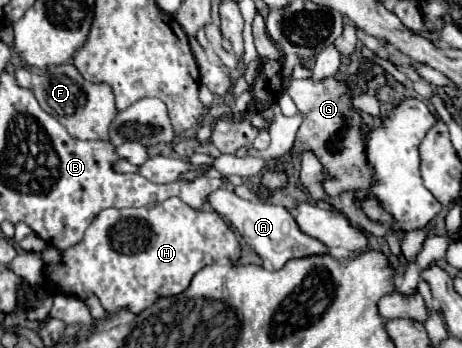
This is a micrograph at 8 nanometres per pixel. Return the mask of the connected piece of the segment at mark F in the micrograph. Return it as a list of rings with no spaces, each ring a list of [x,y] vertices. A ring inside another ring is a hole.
[[[60,64],[44,72],[44,80],[32,88],[42,110],[54,116],[70,136],[78,140],[108,140],[108,126],[118,114],[108,84],[92,84],[80,76],[74,64]]]

